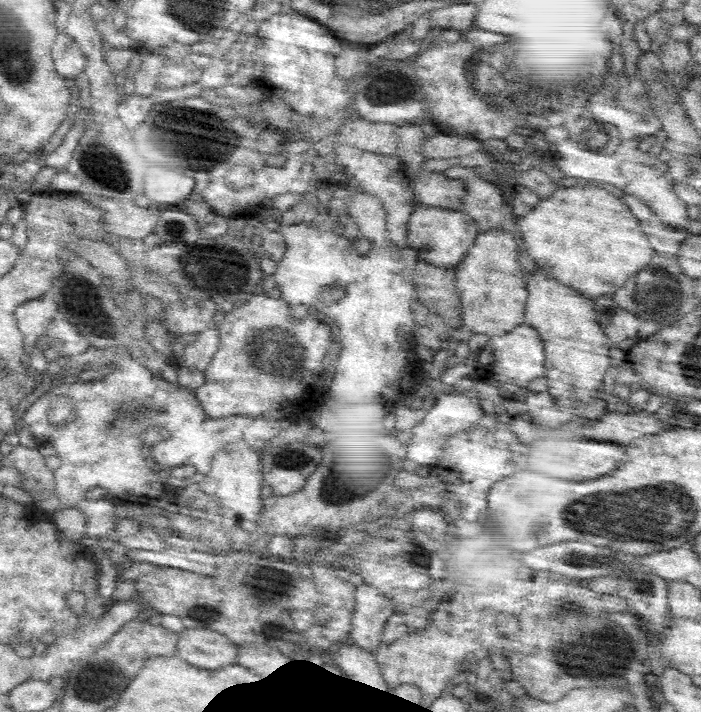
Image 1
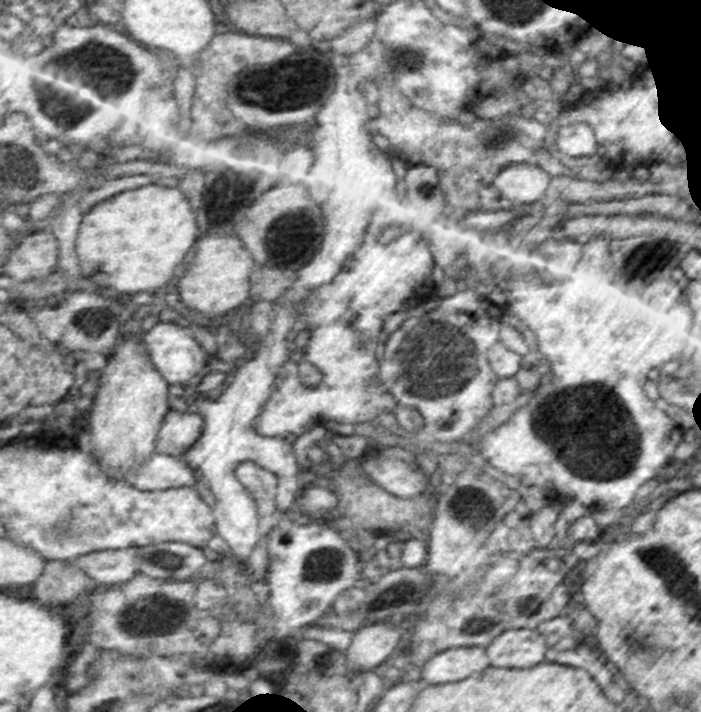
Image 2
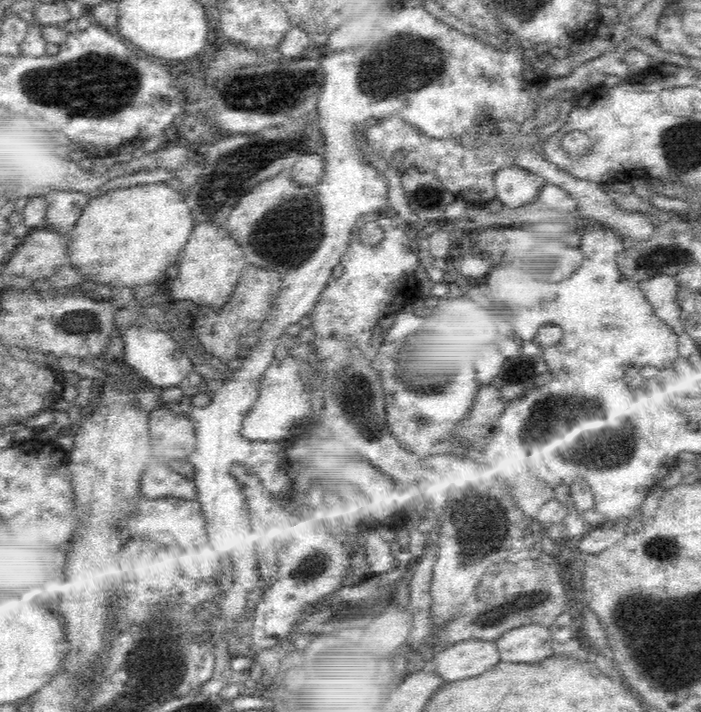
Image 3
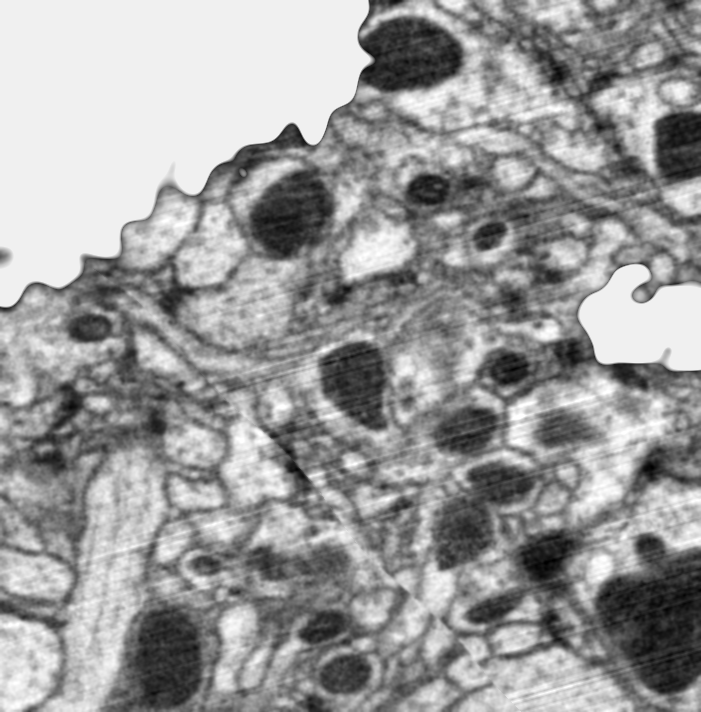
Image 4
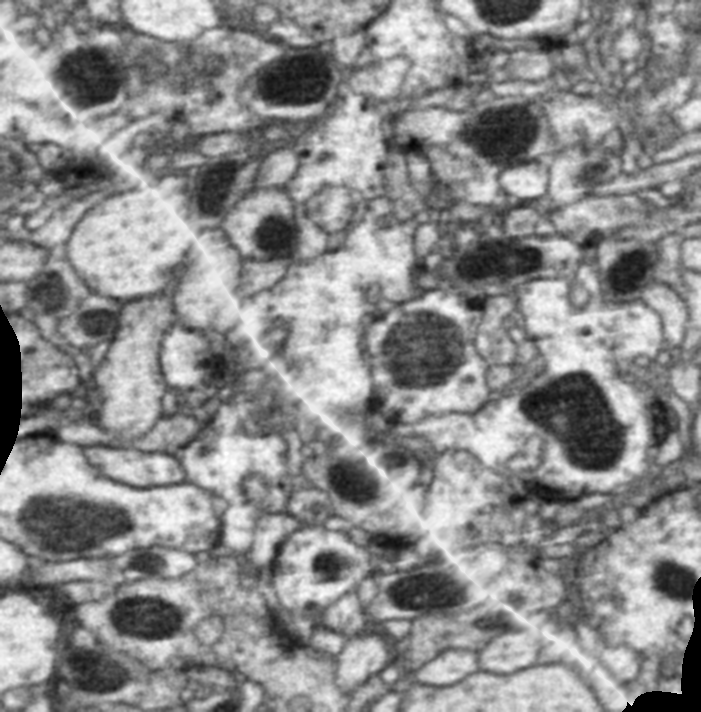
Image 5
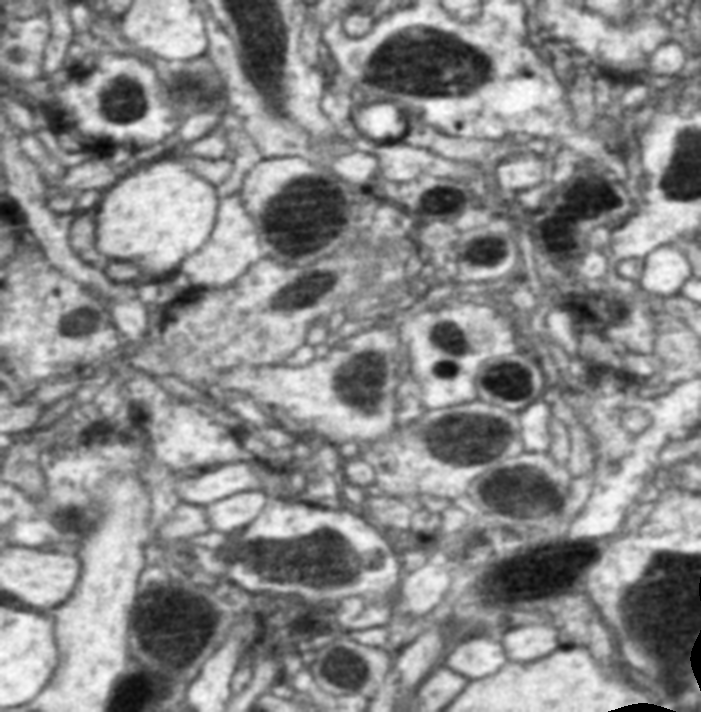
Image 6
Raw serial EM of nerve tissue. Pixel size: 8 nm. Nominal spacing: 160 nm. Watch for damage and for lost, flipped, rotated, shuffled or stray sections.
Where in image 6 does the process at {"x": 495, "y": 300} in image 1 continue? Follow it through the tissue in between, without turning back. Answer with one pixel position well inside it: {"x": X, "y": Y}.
{"x": 233, "y": 248}

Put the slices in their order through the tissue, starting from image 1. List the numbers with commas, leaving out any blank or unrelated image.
1, 5, 2, 3, 4, 6

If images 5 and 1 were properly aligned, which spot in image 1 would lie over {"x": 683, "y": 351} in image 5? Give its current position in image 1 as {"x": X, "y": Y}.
{"x": 12, "y": 357}

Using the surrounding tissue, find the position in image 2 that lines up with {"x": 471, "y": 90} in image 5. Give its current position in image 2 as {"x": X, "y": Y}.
{"x": 471, "y": 94}

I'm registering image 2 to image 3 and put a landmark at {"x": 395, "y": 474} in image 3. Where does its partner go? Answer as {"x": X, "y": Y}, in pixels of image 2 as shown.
{"x": 407, "y": 472}

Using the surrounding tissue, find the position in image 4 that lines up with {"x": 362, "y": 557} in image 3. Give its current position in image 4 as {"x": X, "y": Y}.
{"x": 363, "y": 568}

